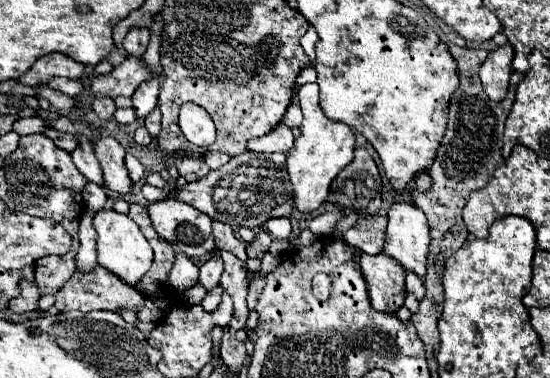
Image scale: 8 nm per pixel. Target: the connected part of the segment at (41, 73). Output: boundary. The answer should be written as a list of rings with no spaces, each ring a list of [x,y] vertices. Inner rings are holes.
[[[53,52],[53,54],[41,56],[25,76],[17,78],[17,82],[25,84],[25,86],[41,86],[41,84],[47,84],[47,80],[53,76],[81,80],[83,72],[85,72],[85,66],[81,62],[69,58],[67,54]]]

